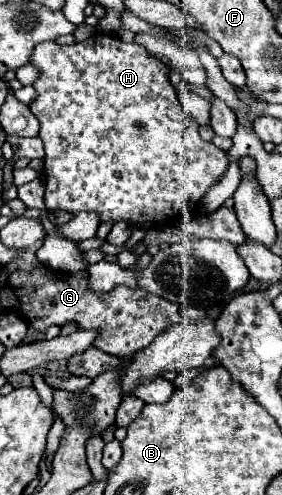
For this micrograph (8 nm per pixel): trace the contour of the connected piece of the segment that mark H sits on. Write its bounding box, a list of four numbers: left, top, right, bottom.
[30,33,228,227]

